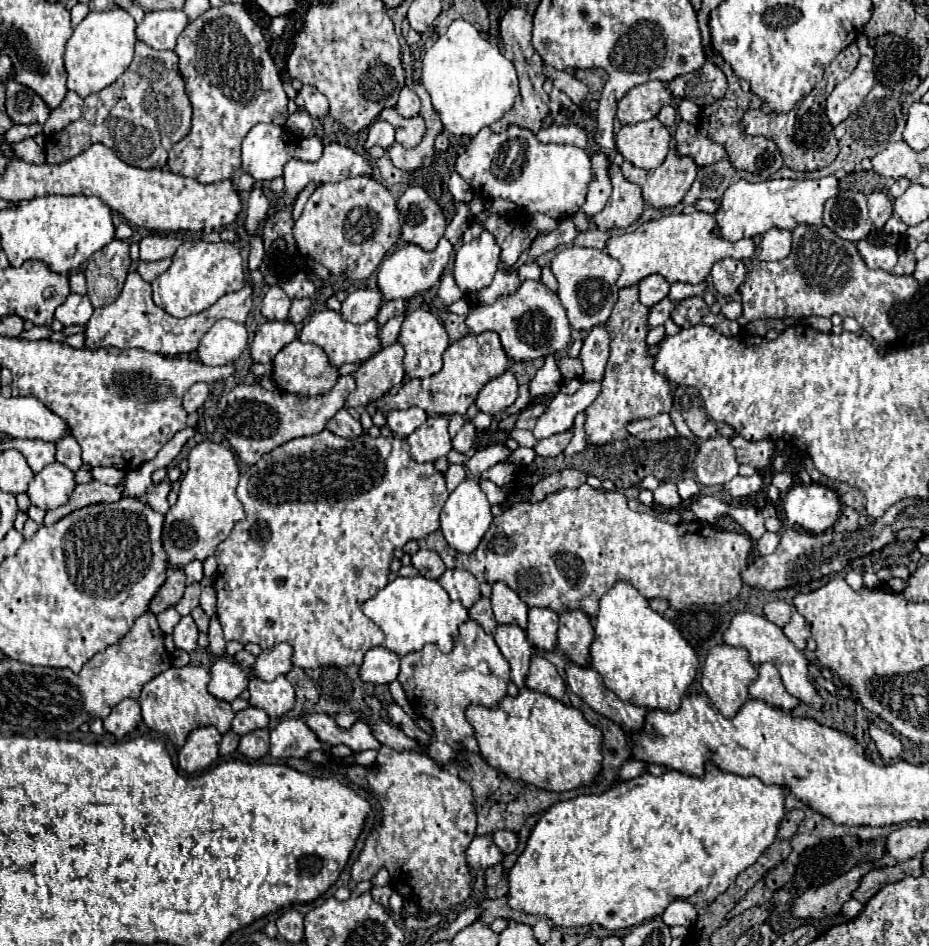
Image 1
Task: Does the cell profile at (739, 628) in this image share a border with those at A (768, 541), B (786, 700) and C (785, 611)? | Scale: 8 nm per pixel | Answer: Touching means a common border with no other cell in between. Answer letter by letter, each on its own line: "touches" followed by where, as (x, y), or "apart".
A: apart
B: touches (781, 678)
C: touches (771, 621)

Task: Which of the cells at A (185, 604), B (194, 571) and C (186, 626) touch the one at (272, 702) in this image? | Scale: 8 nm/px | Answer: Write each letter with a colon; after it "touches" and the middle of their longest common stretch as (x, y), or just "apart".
A: apart
B: apart
C: apart

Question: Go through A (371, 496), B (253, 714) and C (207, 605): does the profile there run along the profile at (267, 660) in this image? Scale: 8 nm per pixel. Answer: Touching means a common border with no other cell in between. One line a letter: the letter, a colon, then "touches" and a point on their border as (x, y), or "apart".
A: touches (287, 643)
B: apart
C: apart

